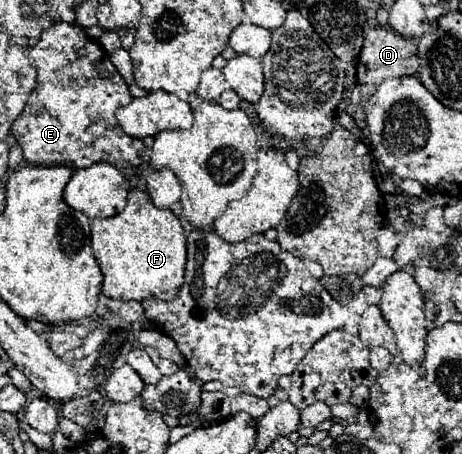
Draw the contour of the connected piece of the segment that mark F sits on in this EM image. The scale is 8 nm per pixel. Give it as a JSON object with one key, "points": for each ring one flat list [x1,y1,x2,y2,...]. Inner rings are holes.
{"points":[[131,190,125,210,111,218,91,222,95,258,105,276,101,292,119,300,143,300,149,296,175,300,185,272,185,236,181,220,169,208,157,208,149,194]]}

